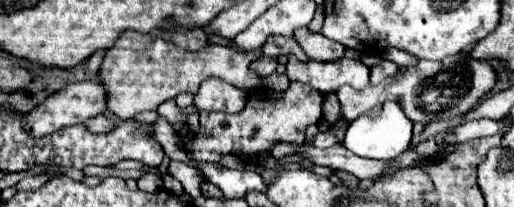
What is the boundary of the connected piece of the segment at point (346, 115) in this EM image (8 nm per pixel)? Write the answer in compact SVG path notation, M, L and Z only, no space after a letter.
M469 53L451 55L443 61L419 61L415 67L399 69L397 75L387 77L379 85L369 85L367 91L351 91L351 87L343 85L337 91L339 105L341 105L341 119L347 125L353 123L361 115L377 115L377 105L383 105L387 99L393 99L401 105L405 115L413 123L429 125L437 121L445 121L451 117L465 115L469 109L473 109L485 93L489 93L495 85L495 71L489 65L489 61L473 59Z

